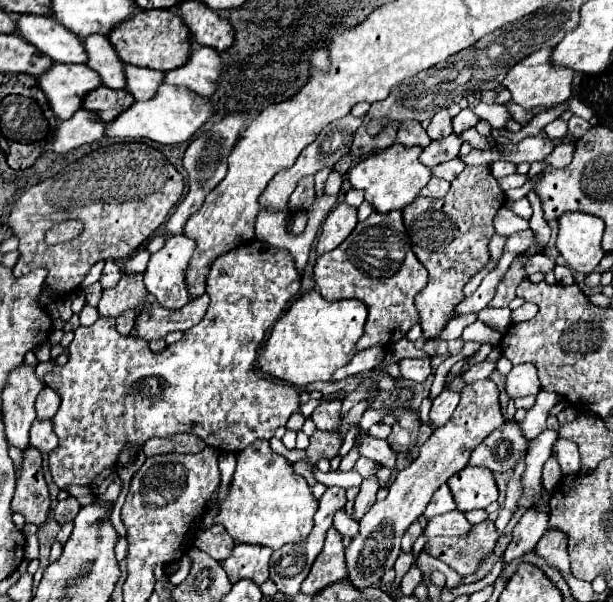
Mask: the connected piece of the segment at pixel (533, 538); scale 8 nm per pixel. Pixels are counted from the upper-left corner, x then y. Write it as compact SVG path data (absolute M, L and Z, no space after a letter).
M530 507L512 529L512 541L504 553L504 563L510 563L512 559L518 559L520 555L532 551L546 529L548 511L538 511L536 507Z

